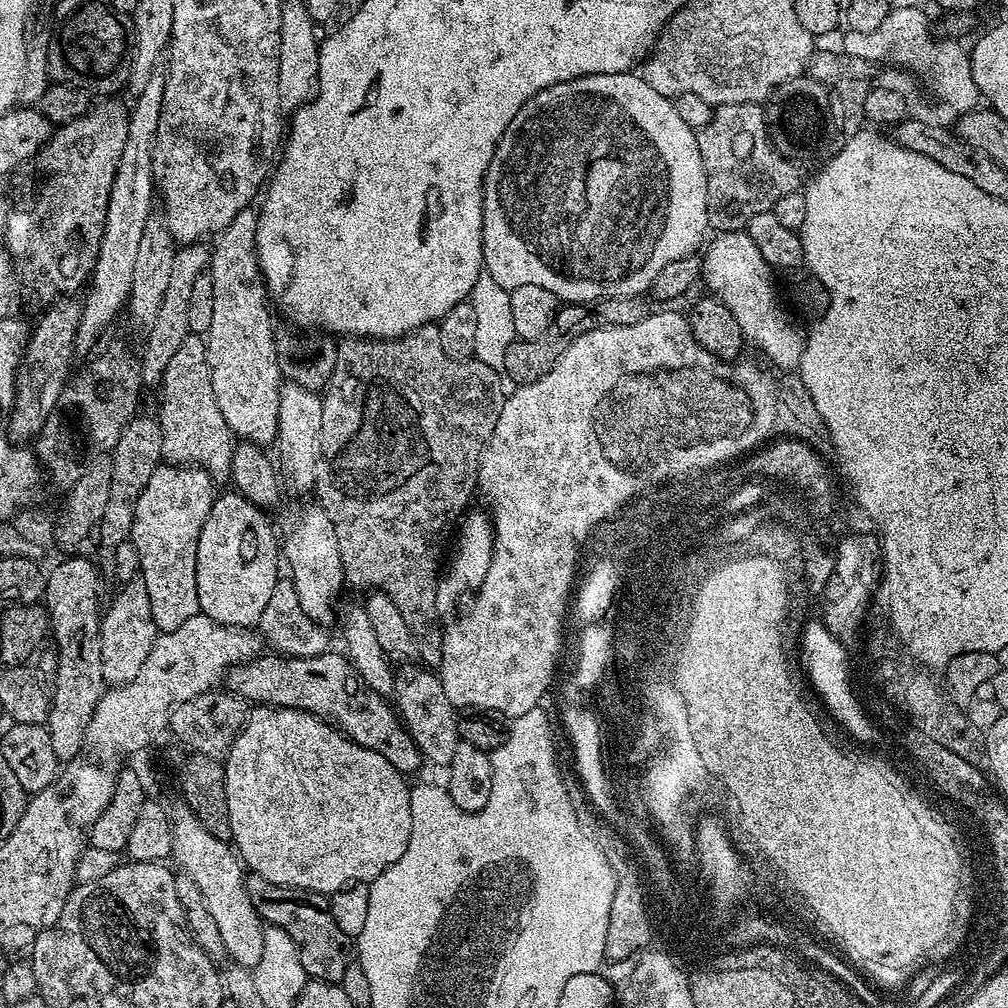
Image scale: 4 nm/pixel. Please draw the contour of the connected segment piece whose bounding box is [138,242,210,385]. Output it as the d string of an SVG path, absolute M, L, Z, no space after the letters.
M207 243L185 244L177 251L174 266L170 270L170 283L166 286L166 294L162 294L162 307L154 322L146 329L148 336L144 340L144 353L139 353L140 379L145 385L159 385L164 379L166 366L170 366L170 358L186 342L190 335L190 298L194 294L194 278L205 275L210 259L210 248Z

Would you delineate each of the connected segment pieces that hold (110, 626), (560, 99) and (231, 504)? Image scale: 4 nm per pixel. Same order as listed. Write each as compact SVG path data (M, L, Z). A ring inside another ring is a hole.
M135 578L119 585L120 593L112 600L112 605L105 607L100 622L100 653L102 654L102 674L105 685L119 686L130 682L142 662L150 655L158 629L154 614L150 614L150 594L146 594L146 582Z
M632 72L583 76L577 80L555 84L534 94L534 98L530 98L526 106L522 106L522 110L514 114L514 122L506 126L506 134L502 134L488 173L484 176L484 271L500 286L509 290L518 286L542 286L562 302L568 303L569 300L576 304L572 306L584 306L610 296L640 296L647 293L654 278L658 278L658 273L665 266L670 266L670 262L678 262L684 256L693 255L705 243L704 232L708 231L706 174L698 150L696 132L686 126L682 118L678 118L676 105L669 97L658 94L658 90L653 90L644 81L643 75Z
M229 490L225 496L217 495L213 499L212 509L198 538L196 577L200 612L214 622L231 628L252 628L259 625L262 610L266 610L266 602L270 602L270 594L274 594L274 586L282 572L282 552L278 547L278 540L276 544L276 532L272 529L268 516L265 509L259 508L235 490Z

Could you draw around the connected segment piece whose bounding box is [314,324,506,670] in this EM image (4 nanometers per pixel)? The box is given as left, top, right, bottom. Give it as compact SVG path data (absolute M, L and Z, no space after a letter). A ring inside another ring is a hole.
M424 324L407 332L404 336L396 336L392 340L373 340L371 338L344 338L336 346L336 365L332 376L323 389L322 396L322 438L320 439L320 465L316 468L314 493L319 507L330 518L334 526L334 534L338 534L338 546L344 563L344 578L349 585L364 590L375 590L386 594L398 606L402 618L406 618L406 626L414 630L420 643L420 660L429 669L439 669L442 662L442 646L444 634L440 624L440 608L436 605L436 579L441 579L440 547L448 540L448 531L457 527L458 521L465 515L469 507L468 499L477 491L476 471L480 465L480 455L484 444L494 434L494 426L498 426L498 414L506 399L506 388L500 385L502 376L499 371L491 369L485 362L475 358L455 360L449 358L446 350L442 350L440 330L436 324Z

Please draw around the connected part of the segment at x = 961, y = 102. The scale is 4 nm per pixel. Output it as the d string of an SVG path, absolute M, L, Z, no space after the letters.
M923 7L895 8L888 13L882 26L868 28L864 32L848 32L844 36L842 51L854 58L866 58L869 65L901 64L909 68L920 80L945 104L953 108L956 114L976 111L981 103L982 94L974 82L971 55L963 48L963 43L952 38L941 38L932 33L928 25L928 16Z

